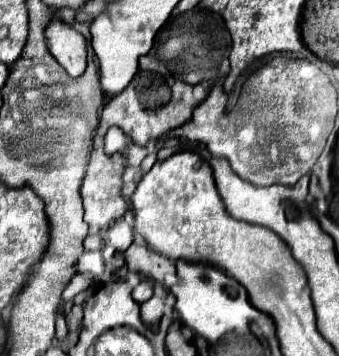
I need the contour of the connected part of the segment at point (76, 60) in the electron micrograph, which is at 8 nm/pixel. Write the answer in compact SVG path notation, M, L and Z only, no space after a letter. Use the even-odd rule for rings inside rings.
M51 21L47 27L47 47L51 55L59 61L59 65L71 75L83 75L87 67L87 43L81 33L77 33L71 25L61 21Z

